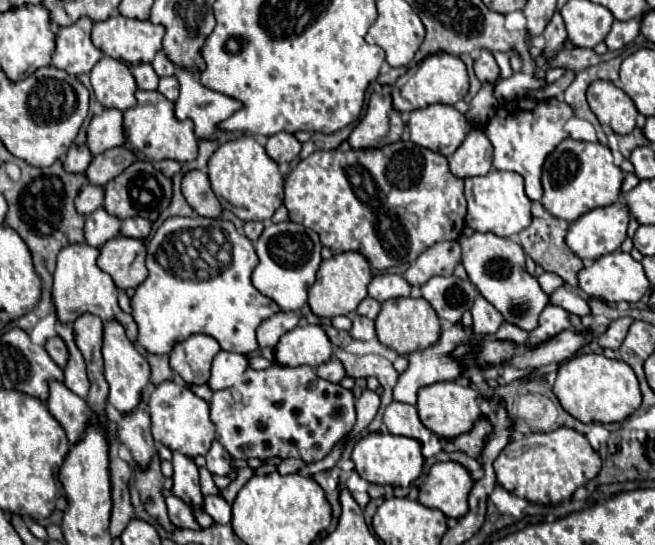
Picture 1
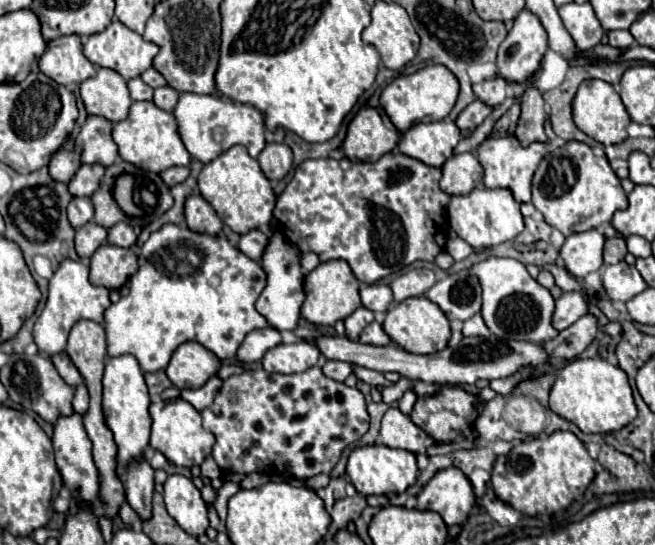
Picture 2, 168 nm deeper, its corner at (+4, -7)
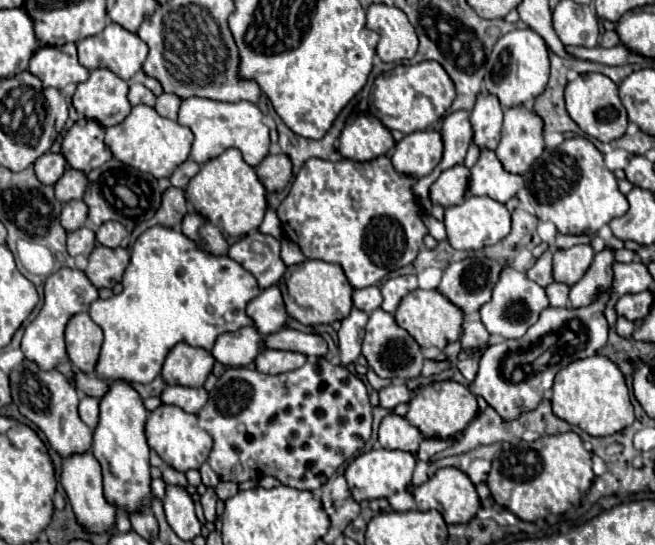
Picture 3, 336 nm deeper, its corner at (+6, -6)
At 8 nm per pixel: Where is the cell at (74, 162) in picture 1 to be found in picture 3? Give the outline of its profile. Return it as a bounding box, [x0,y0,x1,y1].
[34,152,66,184]

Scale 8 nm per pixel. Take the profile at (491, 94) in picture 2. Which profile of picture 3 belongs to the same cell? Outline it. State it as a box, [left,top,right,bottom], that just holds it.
[470,94,502,150]

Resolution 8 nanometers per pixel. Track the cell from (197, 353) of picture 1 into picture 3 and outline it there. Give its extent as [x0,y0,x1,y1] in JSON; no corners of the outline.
[162,344,214,386]

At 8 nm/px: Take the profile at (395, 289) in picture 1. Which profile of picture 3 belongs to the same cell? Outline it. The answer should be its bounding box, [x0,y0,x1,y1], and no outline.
[352,286,382,314]

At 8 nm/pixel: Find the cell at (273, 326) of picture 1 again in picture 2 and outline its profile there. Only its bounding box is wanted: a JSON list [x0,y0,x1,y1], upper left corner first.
[236,327,282,365]

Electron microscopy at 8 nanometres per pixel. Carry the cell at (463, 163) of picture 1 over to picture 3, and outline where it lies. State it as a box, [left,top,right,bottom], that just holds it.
[430,164,470,208]

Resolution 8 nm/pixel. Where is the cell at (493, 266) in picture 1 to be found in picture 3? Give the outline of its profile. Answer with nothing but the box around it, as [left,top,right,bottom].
[480,266,548,338]

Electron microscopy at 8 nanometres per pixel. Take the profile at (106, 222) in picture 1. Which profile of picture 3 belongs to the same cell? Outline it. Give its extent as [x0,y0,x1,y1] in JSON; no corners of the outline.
[68,226,96,256]

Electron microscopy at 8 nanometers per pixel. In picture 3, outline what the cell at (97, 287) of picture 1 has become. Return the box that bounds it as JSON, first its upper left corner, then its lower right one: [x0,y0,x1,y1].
[22,268,98,370]

